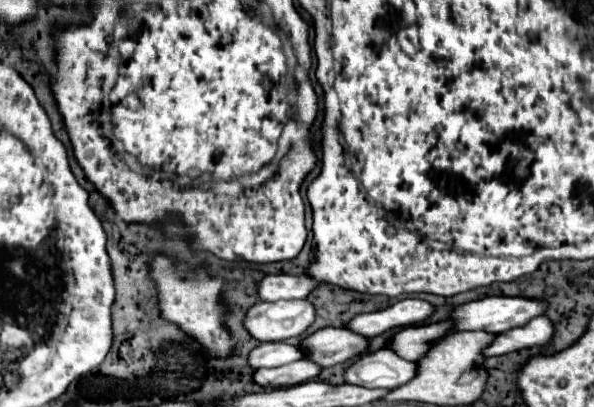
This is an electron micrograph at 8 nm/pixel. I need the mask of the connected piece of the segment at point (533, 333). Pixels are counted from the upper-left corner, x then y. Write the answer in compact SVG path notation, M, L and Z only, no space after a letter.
M543 315L539 319L531 319L531 323L523 327L515 327L515 331L501 333L499 339L495 339L495 343L487 349L487 357L505 355L511 351L521 351L521 349L531 349L531 347L543 347L551 343L553 335L555 335L555 327L551 319Z

